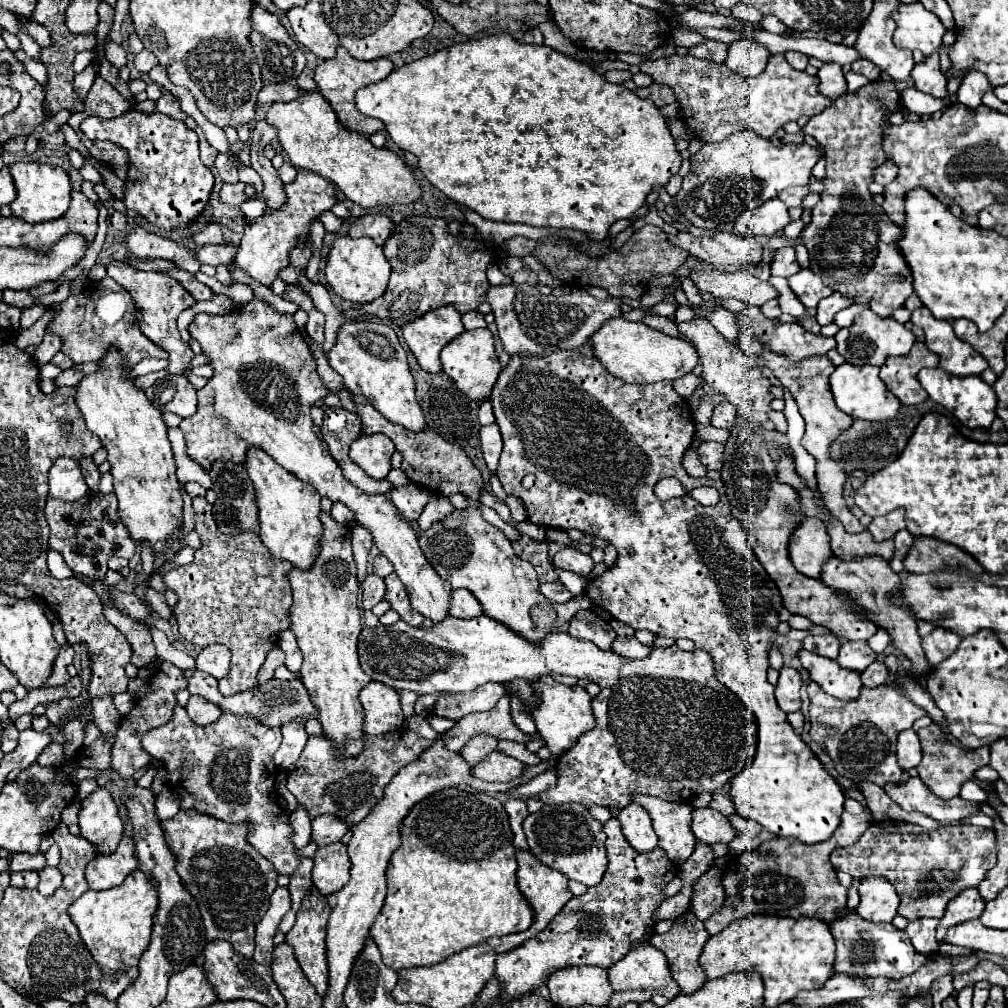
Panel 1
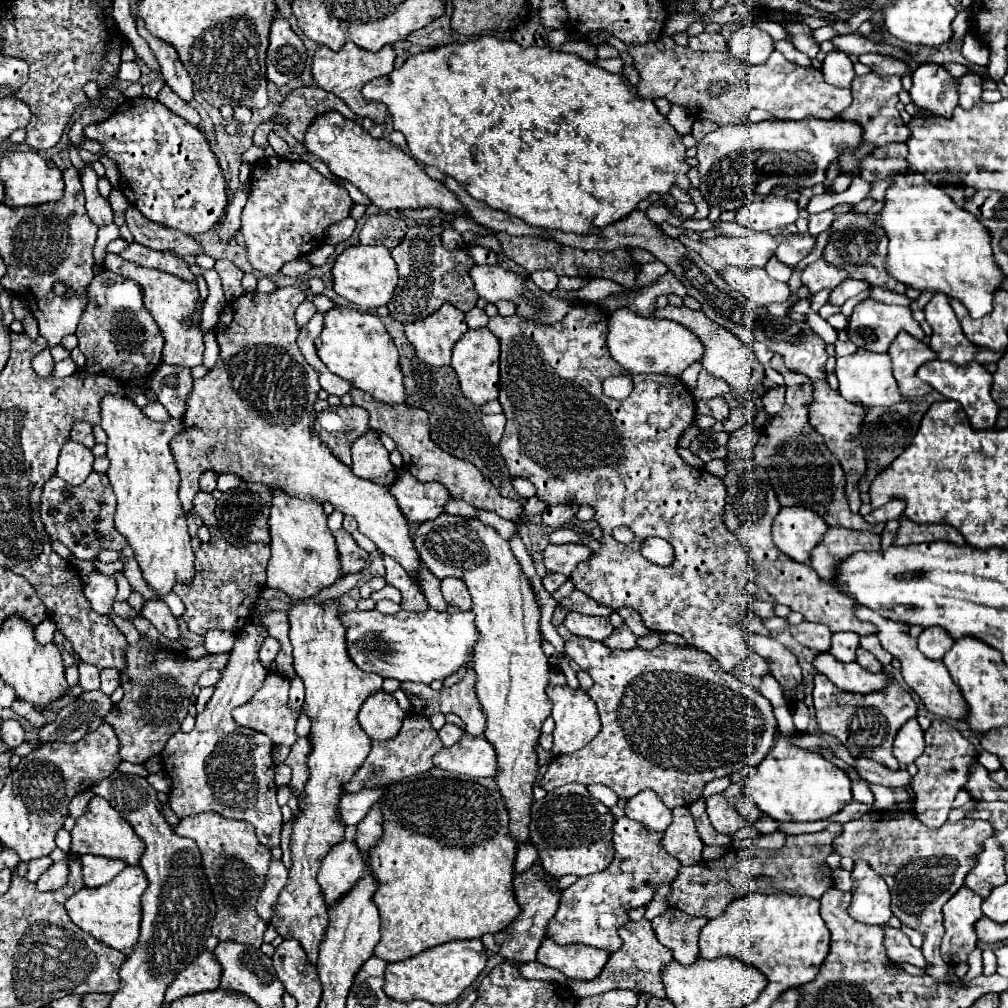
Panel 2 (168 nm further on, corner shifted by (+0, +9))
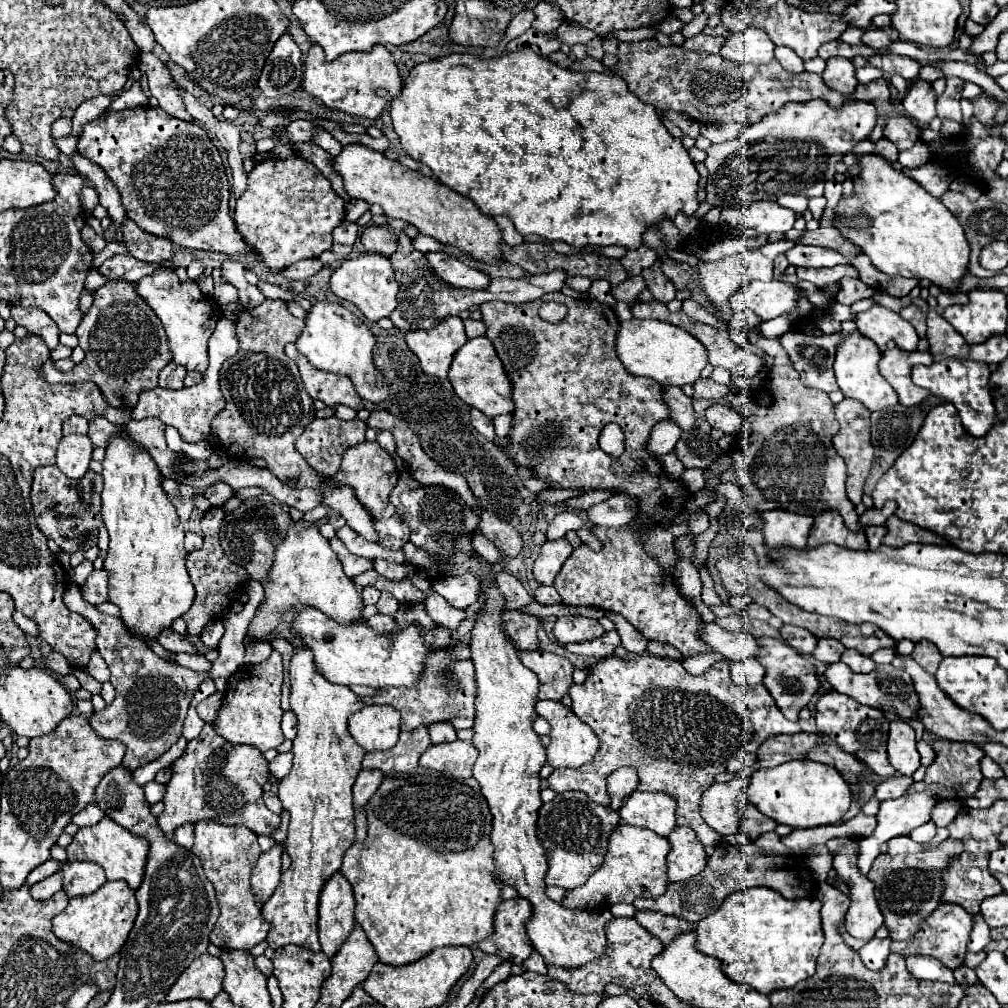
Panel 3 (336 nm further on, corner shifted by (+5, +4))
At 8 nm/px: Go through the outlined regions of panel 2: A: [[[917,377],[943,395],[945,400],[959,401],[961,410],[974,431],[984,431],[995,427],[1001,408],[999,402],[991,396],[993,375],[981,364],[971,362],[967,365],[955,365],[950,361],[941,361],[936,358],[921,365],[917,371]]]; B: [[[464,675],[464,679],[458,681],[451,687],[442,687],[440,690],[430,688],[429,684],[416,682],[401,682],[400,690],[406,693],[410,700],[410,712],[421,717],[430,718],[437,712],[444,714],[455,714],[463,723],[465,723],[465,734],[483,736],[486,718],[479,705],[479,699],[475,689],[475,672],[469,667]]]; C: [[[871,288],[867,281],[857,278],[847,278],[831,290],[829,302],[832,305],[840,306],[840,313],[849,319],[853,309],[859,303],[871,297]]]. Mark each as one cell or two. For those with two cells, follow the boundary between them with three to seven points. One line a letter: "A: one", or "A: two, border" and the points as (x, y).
A: one
B: one
C: two, border (870, 288), (864, 288), (840, 306)

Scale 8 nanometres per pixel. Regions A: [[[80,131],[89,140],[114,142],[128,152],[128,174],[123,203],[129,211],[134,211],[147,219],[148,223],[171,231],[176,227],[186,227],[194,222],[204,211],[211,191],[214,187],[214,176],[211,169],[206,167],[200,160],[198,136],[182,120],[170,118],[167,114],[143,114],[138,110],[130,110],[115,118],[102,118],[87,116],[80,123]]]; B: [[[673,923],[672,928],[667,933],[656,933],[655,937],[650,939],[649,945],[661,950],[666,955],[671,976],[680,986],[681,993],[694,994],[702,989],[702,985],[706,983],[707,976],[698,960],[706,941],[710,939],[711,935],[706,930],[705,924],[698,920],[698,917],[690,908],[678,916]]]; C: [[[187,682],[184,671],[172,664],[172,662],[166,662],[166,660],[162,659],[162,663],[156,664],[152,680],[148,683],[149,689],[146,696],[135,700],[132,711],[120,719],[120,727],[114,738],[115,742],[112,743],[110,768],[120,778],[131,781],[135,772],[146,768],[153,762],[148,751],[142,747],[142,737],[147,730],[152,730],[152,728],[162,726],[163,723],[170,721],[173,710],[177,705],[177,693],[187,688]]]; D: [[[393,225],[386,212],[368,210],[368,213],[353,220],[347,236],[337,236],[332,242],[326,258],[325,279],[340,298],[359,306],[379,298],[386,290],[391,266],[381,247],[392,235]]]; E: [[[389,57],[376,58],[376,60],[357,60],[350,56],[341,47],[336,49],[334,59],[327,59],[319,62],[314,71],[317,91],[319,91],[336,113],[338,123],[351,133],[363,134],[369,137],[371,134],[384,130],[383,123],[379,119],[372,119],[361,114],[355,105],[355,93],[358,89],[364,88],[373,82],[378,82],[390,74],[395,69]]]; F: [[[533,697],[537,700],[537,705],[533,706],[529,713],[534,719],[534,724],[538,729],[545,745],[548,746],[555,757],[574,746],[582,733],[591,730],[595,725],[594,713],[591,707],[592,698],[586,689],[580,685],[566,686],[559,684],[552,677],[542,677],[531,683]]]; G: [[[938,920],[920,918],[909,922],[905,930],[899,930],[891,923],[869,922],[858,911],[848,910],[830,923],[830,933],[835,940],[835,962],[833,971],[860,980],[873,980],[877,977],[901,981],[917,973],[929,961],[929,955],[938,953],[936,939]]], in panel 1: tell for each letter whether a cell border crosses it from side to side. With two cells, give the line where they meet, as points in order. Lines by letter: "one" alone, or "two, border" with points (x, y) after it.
A: one
B: one
C: one
D: two, border (347, 236), (367, 235), (381, 246)
E: one
F: one
G: two, border (905, 930), (912, 945), (918, 951), (929, 954)

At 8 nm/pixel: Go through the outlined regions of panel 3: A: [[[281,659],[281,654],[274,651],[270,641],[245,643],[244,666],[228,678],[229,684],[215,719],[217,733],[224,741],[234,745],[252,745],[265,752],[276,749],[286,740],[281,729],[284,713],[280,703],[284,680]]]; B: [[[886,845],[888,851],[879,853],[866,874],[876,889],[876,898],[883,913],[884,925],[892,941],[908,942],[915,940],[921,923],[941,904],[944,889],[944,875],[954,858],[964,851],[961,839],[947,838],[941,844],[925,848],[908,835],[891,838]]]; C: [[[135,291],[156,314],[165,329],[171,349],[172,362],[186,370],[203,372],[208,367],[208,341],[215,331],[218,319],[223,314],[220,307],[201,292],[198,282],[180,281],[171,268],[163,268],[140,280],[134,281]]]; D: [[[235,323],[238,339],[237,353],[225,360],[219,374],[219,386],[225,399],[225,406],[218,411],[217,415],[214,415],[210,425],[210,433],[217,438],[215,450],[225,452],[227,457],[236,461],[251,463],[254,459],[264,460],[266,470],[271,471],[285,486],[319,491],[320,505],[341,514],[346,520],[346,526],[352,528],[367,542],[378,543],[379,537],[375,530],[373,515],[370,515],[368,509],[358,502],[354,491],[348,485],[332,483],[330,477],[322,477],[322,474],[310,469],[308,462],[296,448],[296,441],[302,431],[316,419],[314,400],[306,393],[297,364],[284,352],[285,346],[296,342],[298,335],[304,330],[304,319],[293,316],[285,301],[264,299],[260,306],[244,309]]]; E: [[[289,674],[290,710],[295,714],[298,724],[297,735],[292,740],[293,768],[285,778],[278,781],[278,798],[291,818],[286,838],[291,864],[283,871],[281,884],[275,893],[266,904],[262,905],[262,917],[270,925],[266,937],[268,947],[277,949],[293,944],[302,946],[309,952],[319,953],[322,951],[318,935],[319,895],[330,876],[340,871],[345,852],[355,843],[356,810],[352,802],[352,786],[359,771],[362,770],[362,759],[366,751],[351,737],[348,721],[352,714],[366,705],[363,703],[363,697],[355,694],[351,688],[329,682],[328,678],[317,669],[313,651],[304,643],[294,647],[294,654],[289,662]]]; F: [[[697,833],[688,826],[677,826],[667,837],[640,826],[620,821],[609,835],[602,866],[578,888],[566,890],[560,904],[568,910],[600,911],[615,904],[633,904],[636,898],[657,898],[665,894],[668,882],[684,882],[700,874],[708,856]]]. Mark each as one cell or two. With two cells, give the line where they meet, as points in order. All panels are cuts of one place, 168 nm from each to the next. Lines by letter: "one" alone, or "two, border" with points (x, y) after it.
A: two, border (273, 650), (264, 661), (244, 665)
B: one
C: one
D: one
E: one
F: two, border (666, 837), (670, 848), (665, 858), (668, 881)

